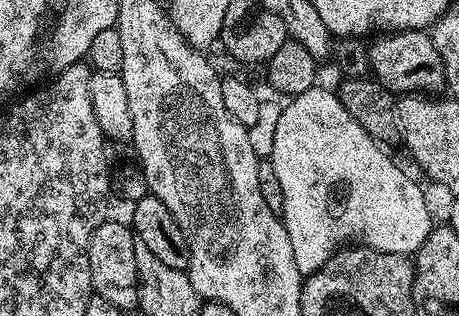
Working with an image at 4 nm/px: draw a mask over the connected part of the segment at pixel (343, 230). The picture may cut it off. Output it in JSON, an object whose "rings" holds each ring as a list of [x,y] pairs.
{"rings":[[[317,85],[306,89],[306,93],[293,95],[283,104],[280,116],[278,117],[278,130],[274,132],[274,149],[270,156],[270,162],[274,165],[274,173],[278,177],[278,182],[282,184],[282,218],[284,228],[290,237],[290,249],[294,249],[294,265],[298,265],[301,276],[307,277],[315,273],[319,267],[326,265],[330,256],[341,250],[342,245],[355,245],[357,247],[369,247],[382,253],[398,253],[409,257],[415,256],[416,250],[426,241],[426,237],[432,231],[434,220],[428,212],[428,199],[424,196],[424,191],[387,155],[385,148],[354,121],[354,117],[342,105],[339,94],[335,90],[327,91],[323,85]]]}

